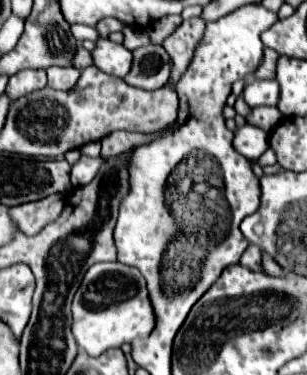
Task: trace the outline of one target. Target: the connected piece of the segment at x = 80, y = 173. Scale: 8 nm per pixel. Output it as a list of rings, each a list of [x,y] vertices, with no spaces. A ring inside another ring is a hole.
[[[81,154],[81,158],[73,164],[71,184],[73,184],[75,188],[89,184],[89,182],[97,176],[99,168],[103,166],[103,162],[105,162],[105,160],[101,160],[101,158],[89,158],[89,156]]]

